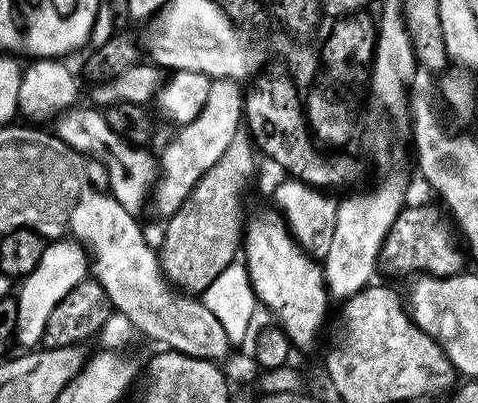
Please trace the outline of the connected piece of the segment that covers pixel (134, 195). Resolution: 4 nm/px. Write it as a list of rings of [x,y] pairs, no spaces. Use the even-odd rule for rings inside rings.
[[[77,105],[61,114],[58,122],[60,124],[54,127],[55,134],[60,136],[60,140],[66,145],[70,145],[79,151],[81,155],[85,157],[91,157],[97,159],[102,166],[108,170],[108,187],[107,190],[110,192],[113,199],[116,199],[121,203],[122,206],[129,211],[130,214],[139,216],[140,210],[144,207],[144,198],[149,198],[150,192],[153,190],[154,184],[158,179],[158,159],[155,154],[151,155],[150,150],[145,149],[143,146],[132,146],[127,140],[121,136],[114,128],[111,128],[107,124],[104,111],[97,109],[92,105]]]

